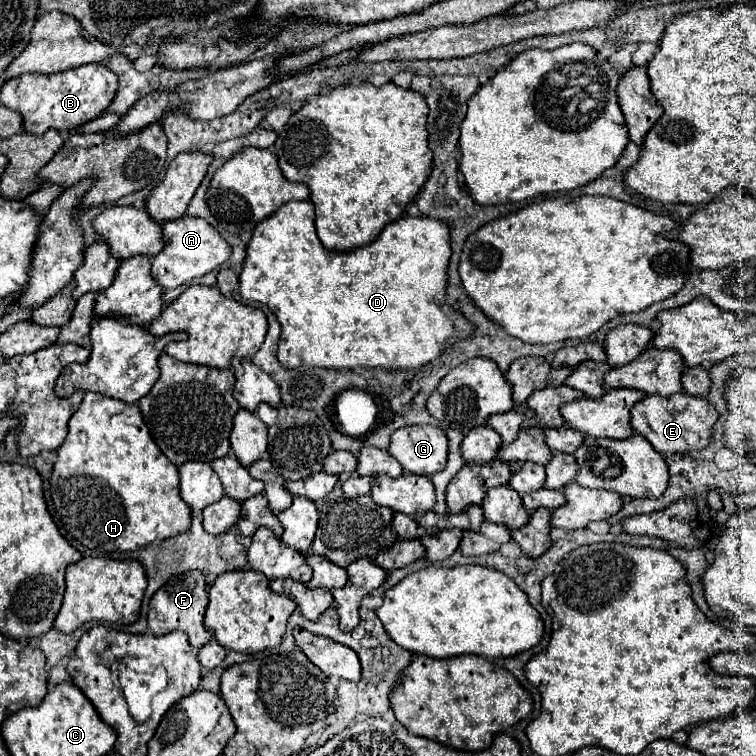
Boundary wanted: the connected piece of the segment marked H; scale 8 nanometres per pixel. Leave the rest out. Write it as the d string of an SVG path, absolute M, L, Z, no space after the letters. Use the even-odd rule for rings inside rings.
M86 392L80 408L72 414L70 422L68 422L68 436L66 440L62 442L62 446L56 450L58 454L58 460L54 462L54 468L52 468L52 478L50 478L50 496L52 496L52 506L54 506L54 520L56 520L56 526L60 530L60 534L72 544L80 544L84 548L90 548L90 550L102 550L102 552L128 552L128 550L138 550L154 540L166 540L166 538L172 538L176 534L182 534L188 526L190 526L190 508L188 504L184 504L184 500L180 498L180 490L178 490L178 468L158 450L156 442L152 440L150 436L150 430L146 428L144 420L142 420L142 414L138 410L136 404L126 404L126 402L120 402L120 400L114 400L114 398L108 398L108 396L102 396L102 394L96 394L96 392Z

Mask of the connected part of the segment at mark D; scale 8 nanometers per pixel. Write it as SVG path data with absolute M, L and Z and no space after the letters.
M306 200L306 202L286 202L284 206L280 206L272 216L268 216L266 220L262 220L254 232L252 238L246 246L246 260L242 264L242 274L240 274L240 296L244 300L252 300L252 302L262 302L266 304L270 310L278 310L274 312L278 316L278 322L282 326L282 334L280 334L280 342L278 342L278 360L284 368L296 368L296 366L324 366L324 368L386 368L386 370L406 370L406 368L418 368L422 364L428 364L430 360L436 360L440 356L440 352L444 350L444 344L448 346L452 340L456 340L460 334L468 336L468 332L472 330L472 324L468 324L468 320L464 320L456 310L452 310L450 306L444 304L444 290L446 290L446 266L448 266L448 258L450 258L450 236L448 236L448 228L444 222L434 220L434 218L424 218L424 216L402 216L400 220L384 226L384 230L366 246L360 248L352 248L352 250L326 250L318 236L316 236L316 228L314 228L314 206Z

